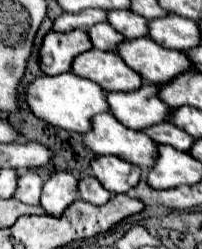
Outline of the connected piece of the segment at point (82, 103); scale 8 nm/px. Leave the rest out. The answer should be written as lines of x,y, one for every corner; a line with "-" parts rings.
64,72
64,74
58,74
58,76
40,76
40,78
36,78
34,82
28,84
24,102
28,104
30,112
38,120
42,120
42,122
46,122
54,128
80,132
80,134
90,130
90,118
92,116
102,114
102,112
108,110
106,92
98,84
94,84
86,78
80,78
72,72

